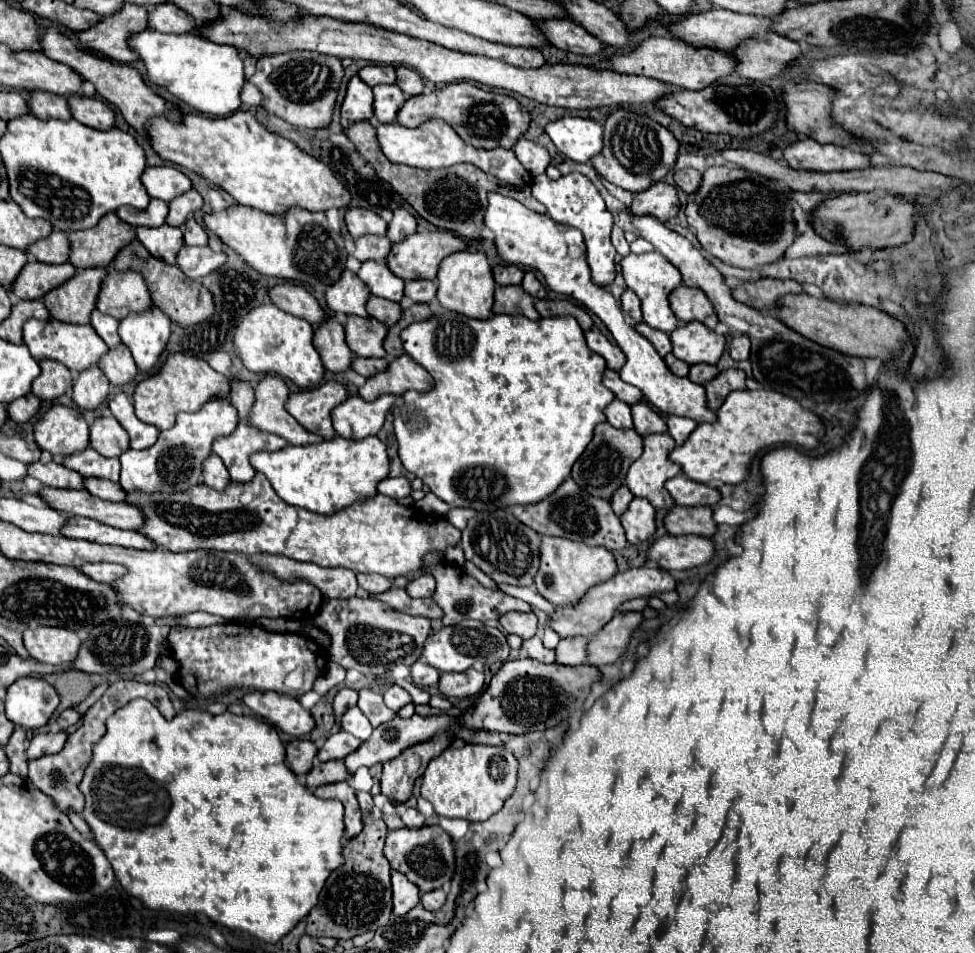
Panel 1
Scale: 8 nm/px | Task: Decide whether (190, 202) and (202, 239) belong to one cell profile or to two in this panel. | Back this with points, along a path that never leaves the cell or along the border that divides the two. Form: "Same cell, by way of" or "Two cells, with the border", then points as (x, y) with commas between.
Two cells, with the border (183, 229), (186, 220), (190, 219), (192, 216)

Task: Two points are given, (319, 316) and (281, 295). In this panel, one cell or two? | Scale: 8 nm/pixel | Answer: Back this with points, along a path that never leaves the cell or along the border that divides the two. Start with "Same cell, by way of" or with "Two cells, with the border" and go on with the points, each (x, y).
Same cell, by way of (302, 296)

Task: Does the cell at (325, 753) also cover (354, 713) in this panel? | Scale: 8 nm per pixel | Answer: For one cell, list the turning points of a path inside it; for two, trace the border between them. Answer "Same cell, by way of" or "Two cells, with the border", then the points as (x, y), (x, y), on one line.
Two cells, with the border (341, 728), (342, 730), (348, 731), (351, 735), (354, 735), (355, 737), (357, 737), (357, 739), (360, 739), (362, 742)

